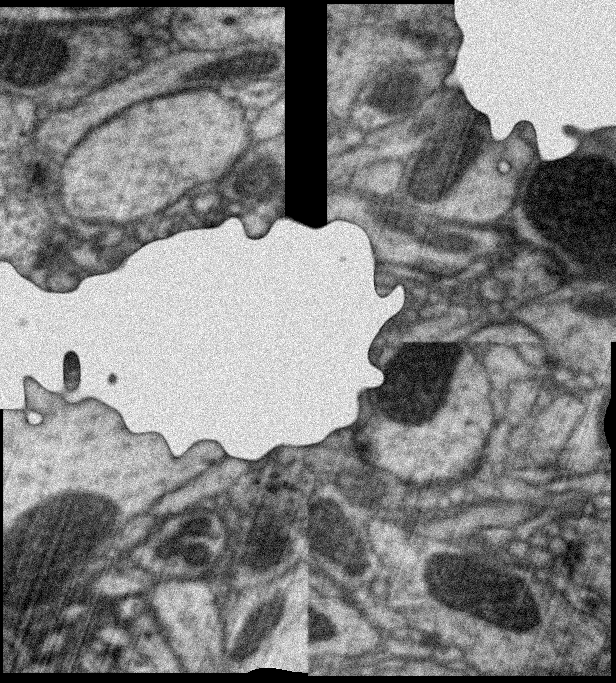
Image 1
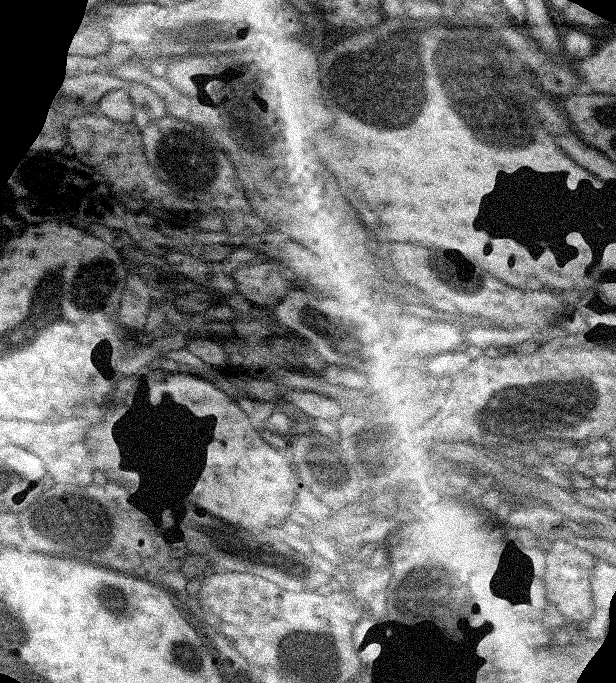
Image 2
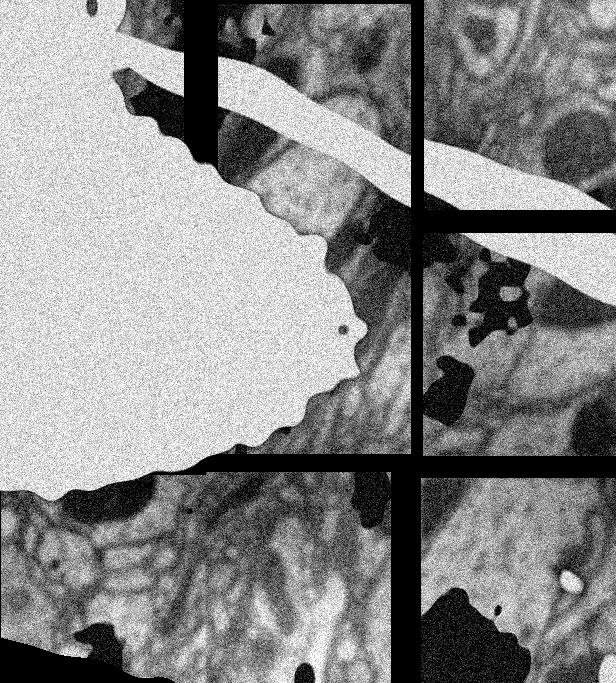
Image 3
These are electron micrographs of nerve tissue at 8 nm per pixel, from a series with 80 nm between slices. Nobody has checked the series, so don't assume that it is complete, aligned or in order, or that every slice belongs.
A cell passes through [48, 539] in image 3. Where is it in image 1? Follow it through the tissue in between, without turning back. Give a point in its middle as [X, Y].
[504, 365]

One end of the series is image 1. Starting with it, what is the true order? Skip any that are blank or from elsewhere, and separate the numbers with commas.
1, 2, 3

